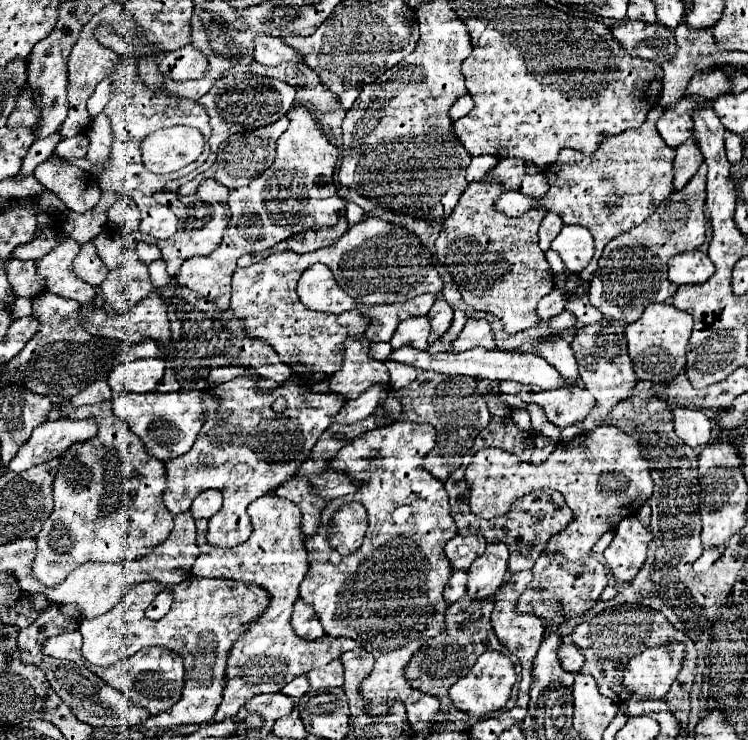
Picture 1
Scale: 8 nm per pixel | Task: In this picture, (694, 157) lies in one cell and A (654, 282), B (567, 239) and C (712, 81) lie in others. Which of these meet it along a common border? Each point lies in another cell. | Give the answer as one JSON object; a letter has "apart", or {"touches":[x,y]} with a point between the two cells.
{"A":{"touches":[690,179]},"B":"apart","C":"apart"}

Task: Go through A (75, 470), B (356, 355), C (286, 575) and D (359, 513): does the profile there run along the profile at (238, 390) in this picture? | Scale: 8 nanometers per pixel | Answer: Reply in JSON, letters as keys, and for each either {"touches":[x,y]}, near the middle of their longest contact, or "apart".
{"A":{"touches":[163,492]},"B":{"touches":[339,394]},"C":{"touches":[250,524]},"D":"apart"}

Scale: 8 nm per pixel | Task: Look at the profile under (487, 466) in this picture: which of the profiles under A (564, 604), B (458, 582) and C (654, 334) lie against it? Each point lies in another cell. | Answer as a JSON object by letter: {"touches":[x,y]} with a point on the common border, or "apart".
{"A":{"touches":[565,556]},"B":"apart","C":"apart"}

